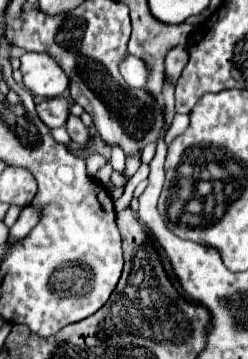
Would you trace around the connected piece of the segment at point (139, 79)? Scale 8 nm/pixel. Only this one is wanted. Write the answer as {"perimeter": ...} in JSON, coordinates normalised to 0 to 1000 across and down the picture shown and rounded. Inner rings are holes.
{"perimeter":[[[504,153],[480,175],[480,198],[520,237],[585,237],[593,209],[609,209],[609,187],[585,187],[577,164],[544,153]]]}

